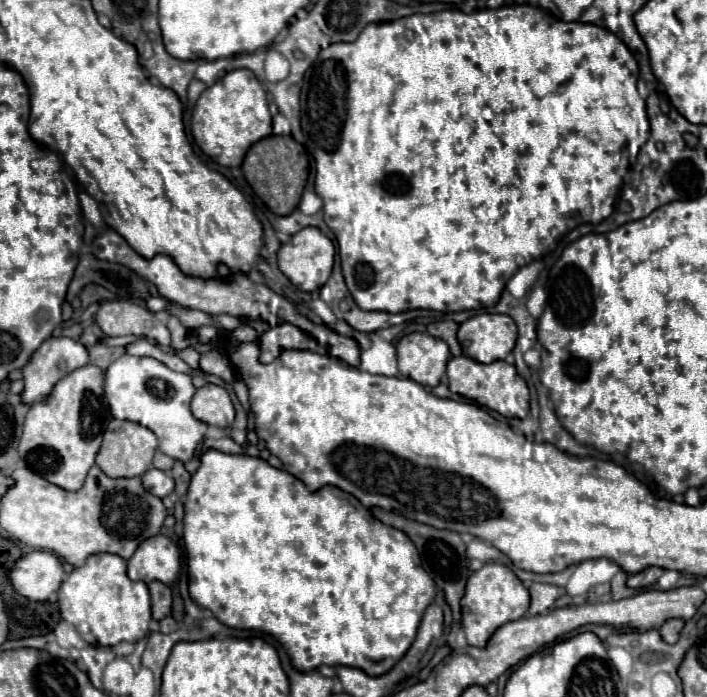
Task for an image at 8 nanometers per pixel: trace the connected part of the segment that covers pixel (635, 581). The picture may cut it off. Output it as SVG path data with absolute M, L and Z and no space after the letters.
M647 567L647 569L639 571L639 573L629 575L627 585L629 585L629 587L635 587L635 589L649 587L649 585L653 585L653 583L663 575L663 573L665 573L665 569L661 569L661 567Z

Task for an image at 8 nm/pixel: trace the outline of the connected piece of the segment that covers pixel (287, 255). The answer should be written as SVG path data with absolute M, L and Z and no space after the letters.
M305 227L299 233L295 233L291 237L289 243L281 245L281 249L277 251L277 263L279 263L279 271L301 291L317 291L325 285L325 281L331 275L333 269L333 261L335 261L335 247L331 243L331 239L327 235L323 235L317 227Z

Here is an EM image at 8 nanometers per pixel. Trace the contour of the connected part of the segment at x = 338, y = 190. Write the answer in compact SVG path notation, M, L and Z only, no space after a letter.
M531 5L477 9L473 13L463 13L459 9L429 15L415 13L389 23L371 23L353 43L333 43L323 49L305 73L301 89L301 127L307 137L305 147L313 155L317 167L315 191L323 201L325 223L335 233L341 271L355 303L363 311L385 313L403 313L411 309L491 309L497 305L505 283L517 269L553 251L559 239L581 225L583 219L585 223L607 219L613 211L623 175L636 162L641 146L649 137L646 102L637 91L637 81L637 59L609 29L591 23L561 21L541 7Z

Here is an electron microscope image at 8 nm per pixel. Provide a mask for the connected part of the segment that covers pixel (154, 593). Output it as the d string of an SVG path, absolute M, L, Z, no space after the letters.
M151 583L149 593L151 593L151 605L153 605L153 619L161 621L171 613L171 589L163 583Z

